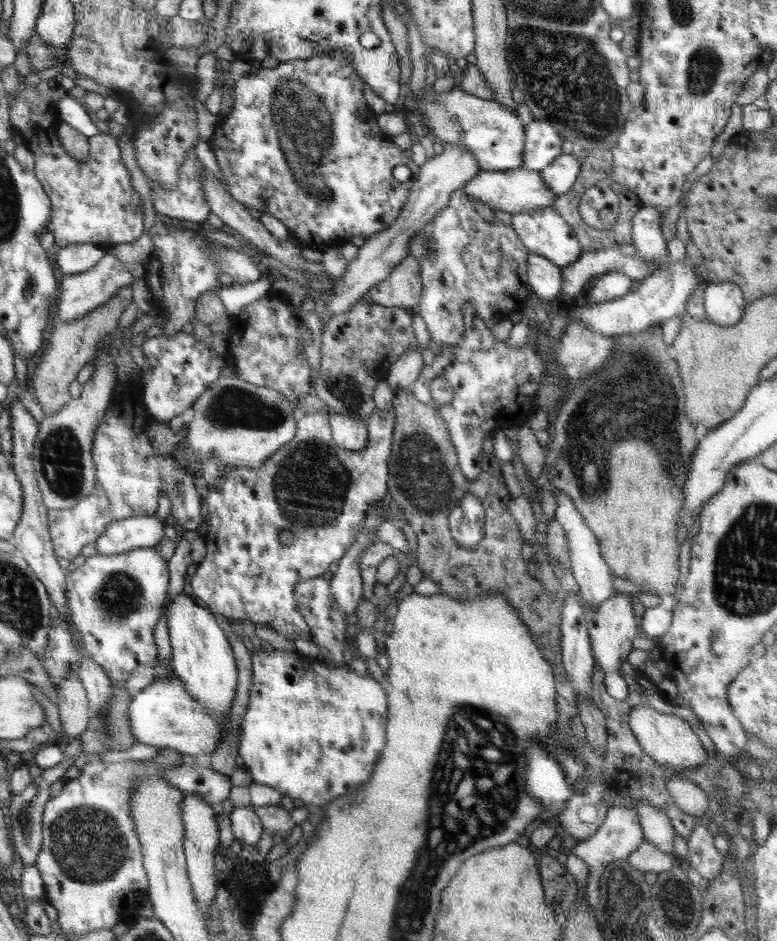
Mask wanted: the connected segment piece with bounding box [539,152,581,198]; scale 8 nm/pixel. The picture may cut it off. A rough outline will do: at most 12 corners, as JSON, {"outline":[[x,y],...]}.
{"outline":[[562,153],[539,173],[558,198],[580,171],[576,154]]}

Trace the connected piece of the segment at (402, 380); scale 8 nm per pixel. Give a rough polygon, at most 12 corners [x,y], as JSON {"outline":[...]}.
{"outline":[[420,345],[406,350],[385,377],[394,393],[410,392],[423,364]]}

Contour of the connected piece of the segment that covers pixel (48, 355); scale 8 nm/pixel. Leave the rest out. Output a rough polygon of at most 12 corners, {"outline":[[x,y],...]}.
{"outline":[[131,286],[85,316],[54,326],[34,370],[44,416],[62,409],[70,384],[96,356],[128,305]]}

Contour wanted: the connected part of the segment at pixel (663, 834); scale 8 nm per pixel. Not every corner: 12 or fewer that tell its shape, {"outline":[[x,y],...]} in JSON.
{"outline":[[638,797],[636,812],[644,838],[674,854],[670,818]]}

